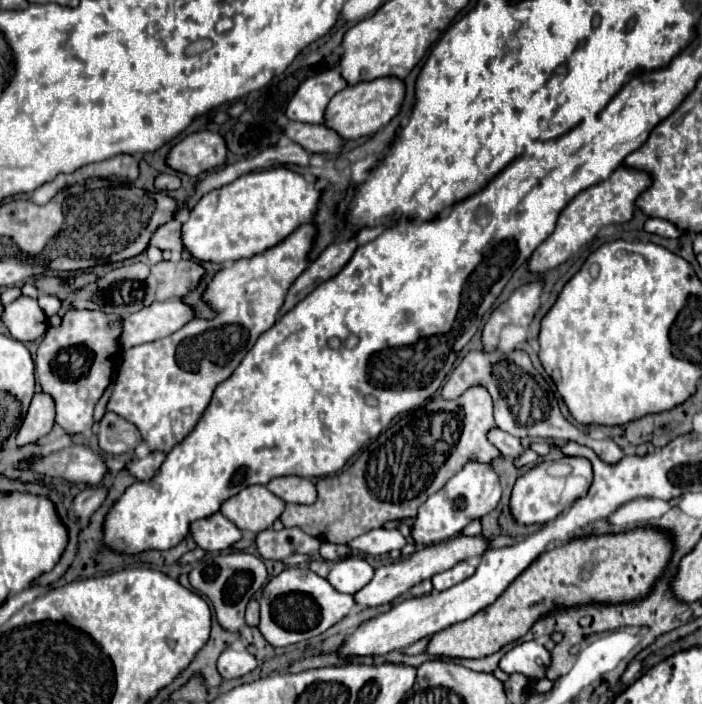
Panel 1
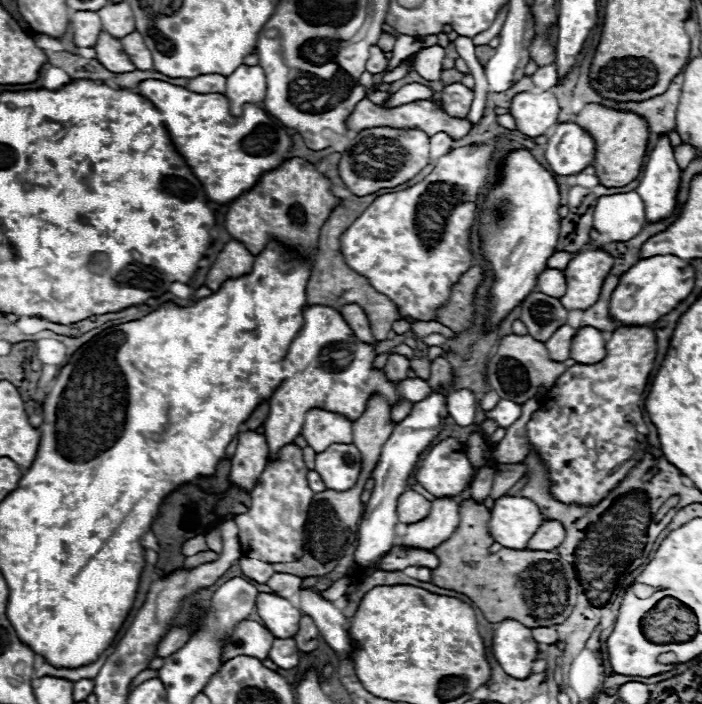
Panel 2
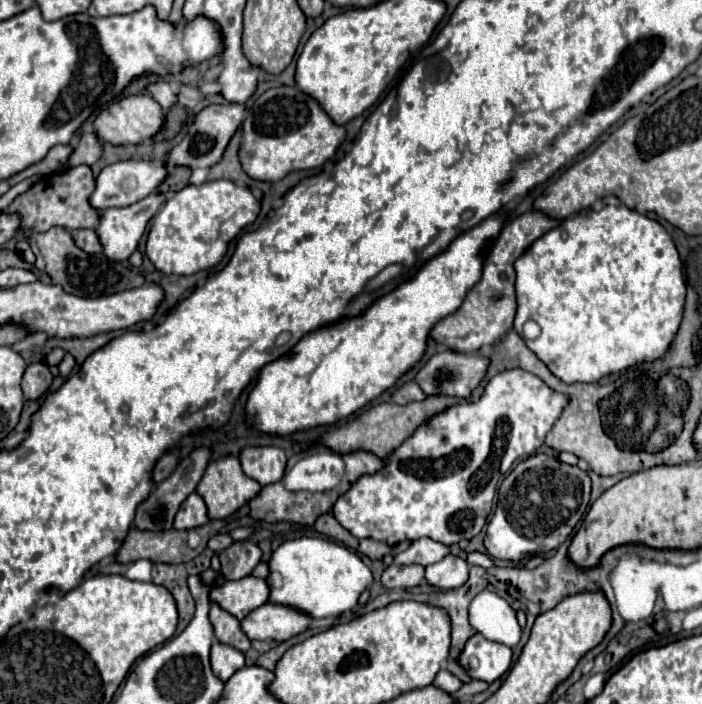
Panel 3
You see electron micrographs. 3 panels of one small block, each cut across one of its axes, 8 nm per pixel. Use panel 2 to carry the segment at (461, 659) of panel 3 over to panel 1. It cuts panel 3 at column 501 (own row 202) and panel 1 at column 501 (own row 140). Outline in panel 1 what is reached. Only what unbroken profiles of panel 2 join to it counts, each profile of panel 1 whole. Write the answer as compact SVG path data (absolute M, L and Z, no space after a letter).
M530 640L530 642L520 642L512 650L508 650L502 656L498 666L506 674L520 672L520 674L524 674L528 678L534 678L534 676L542 678L548 664L550 664L550 652L544 646Z

